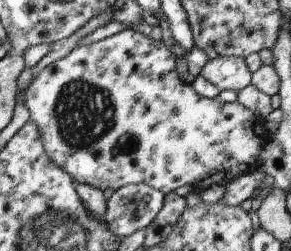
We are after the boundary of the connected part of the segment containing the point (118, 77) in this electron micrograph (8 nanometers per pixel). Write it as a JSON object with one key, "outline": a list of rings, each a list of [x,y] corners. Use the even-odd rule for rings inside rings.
{"outline":[[[126,28],[118,30],[116,34],[103,38],[98,42],[89,45],[78,46],[60,60],[54,61],[51,65],[45,66],[41,73],[33,79],[26,89],[26,101],[24,105],[30,113],[31,122],[38,125],[40,140],[42,141],[45,153],[50,160],[57,164],[63,171],[72,177],[75,183],[87,184],[92,188],[104,191],[107,187],[118,190],[120,187],[129,184],[147,184],[161,193],[174,192],[177,187],[192,185],[195,189],[205,190],[212,184],[228,184],[241,174],[250,172],[257,167],[257,159],[262,152],[264,145],[269,143],[271,134],[265,128],[265,117],[258,117],[247,109],[239,100],[234,102],[222,102],[217,98],[206,98],[195,92],[190,83],[179,77],[175,70],[176,57],[162,41],[151,38],[150,34],[145,35],[143,28]],[[122,135],[132,135],[134,143],[131,152],[124,152],[120,147]]]}

